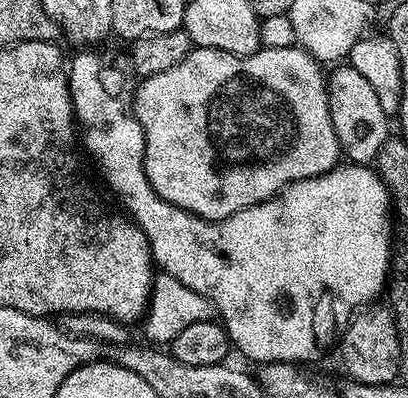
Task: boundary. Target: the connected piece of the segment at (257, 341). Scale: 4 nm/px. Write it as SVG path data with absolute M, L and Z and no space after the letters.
M82 48L77 51L78 55L74 59L69 59L68 77L70 80L70 99L74 105L74 116L77 125L80 127L81 141L82 138L86 141L86 150L94 157L94 162L98 165L98 170L102 173L107 188L112 193L119 194L122 197L122 202L126 205L124 207L125 213L144 232L144 236L150 245L150 254L154 258L155 267L159 271L171 274L176 280L180 280L180 284L188 284L188 288L192 288L192 292L200 292L200 296L209 298L217 317L228 332L231 347L237 353L239 350L244 357L251 358L254 364L268 362L307 364L306 362L316 361L333 342L335 345L340 331L349 326L352 315L363 308L369 307L377 299L374 297L381 290L383 293L387 289L392 269L392 199L382 175L378 173L377 169L366 164L339 164L327 174L293 182L292 185L285 186L275 198L244 208L219 222L209 222L207 218L196 216L184 208L176 208L172 204L168 204L168 200L161 198L152 188L142 163L142 157L146 155L144 132L132 113L136 75L129 61L123 55L121 58L120 55L113 54L110 50L104 51L103 54L100 51L101 49L98 48Z

